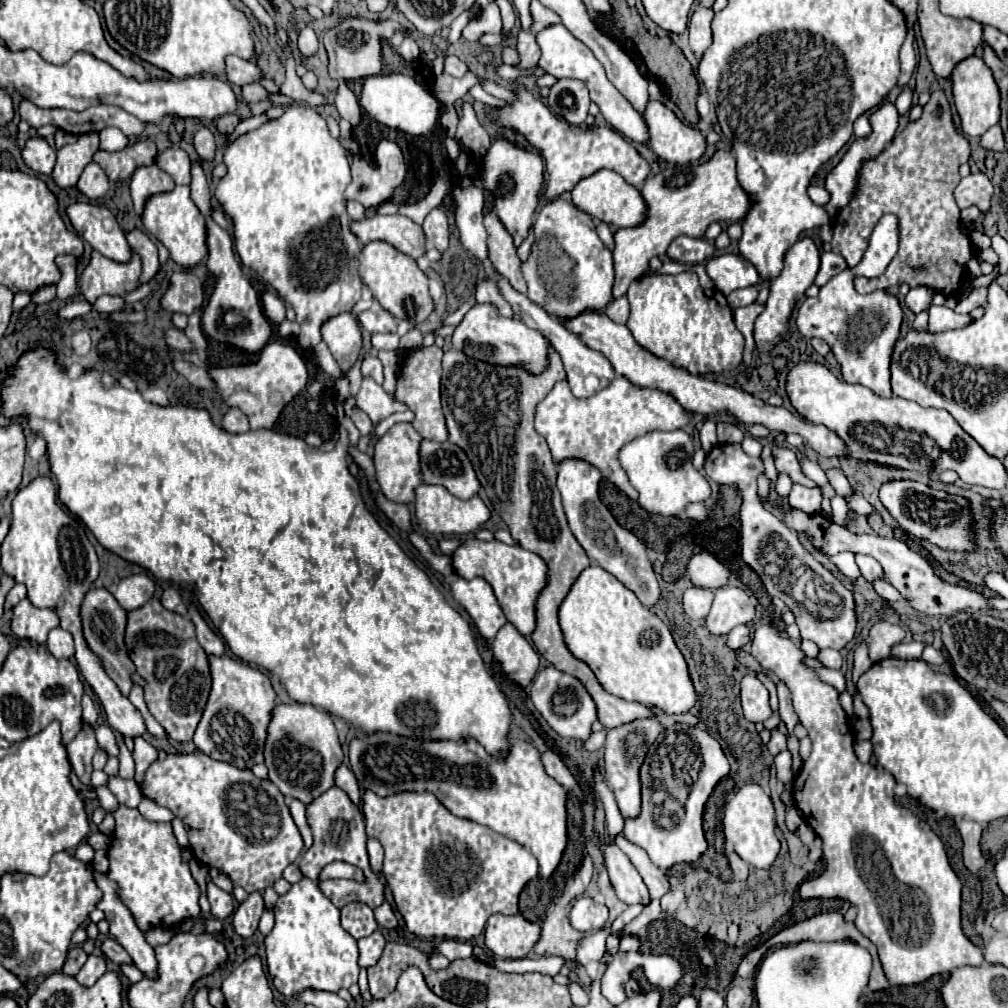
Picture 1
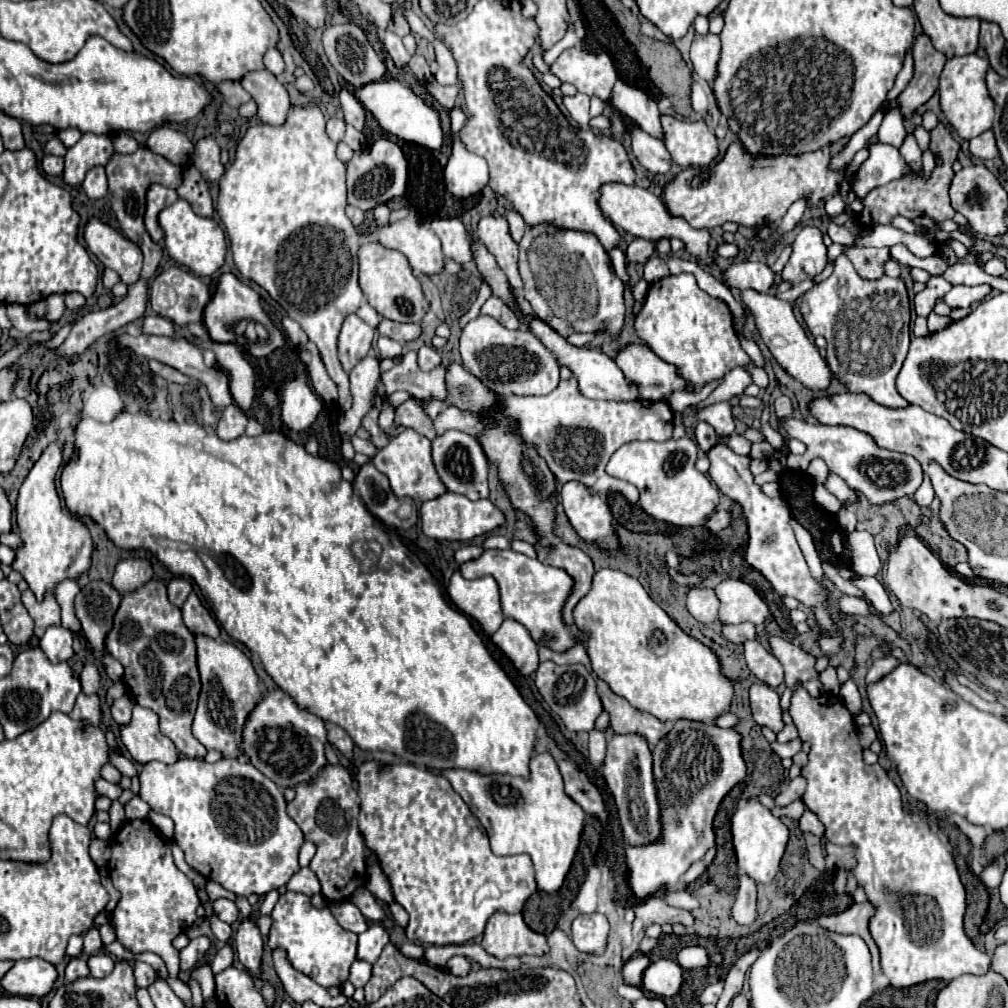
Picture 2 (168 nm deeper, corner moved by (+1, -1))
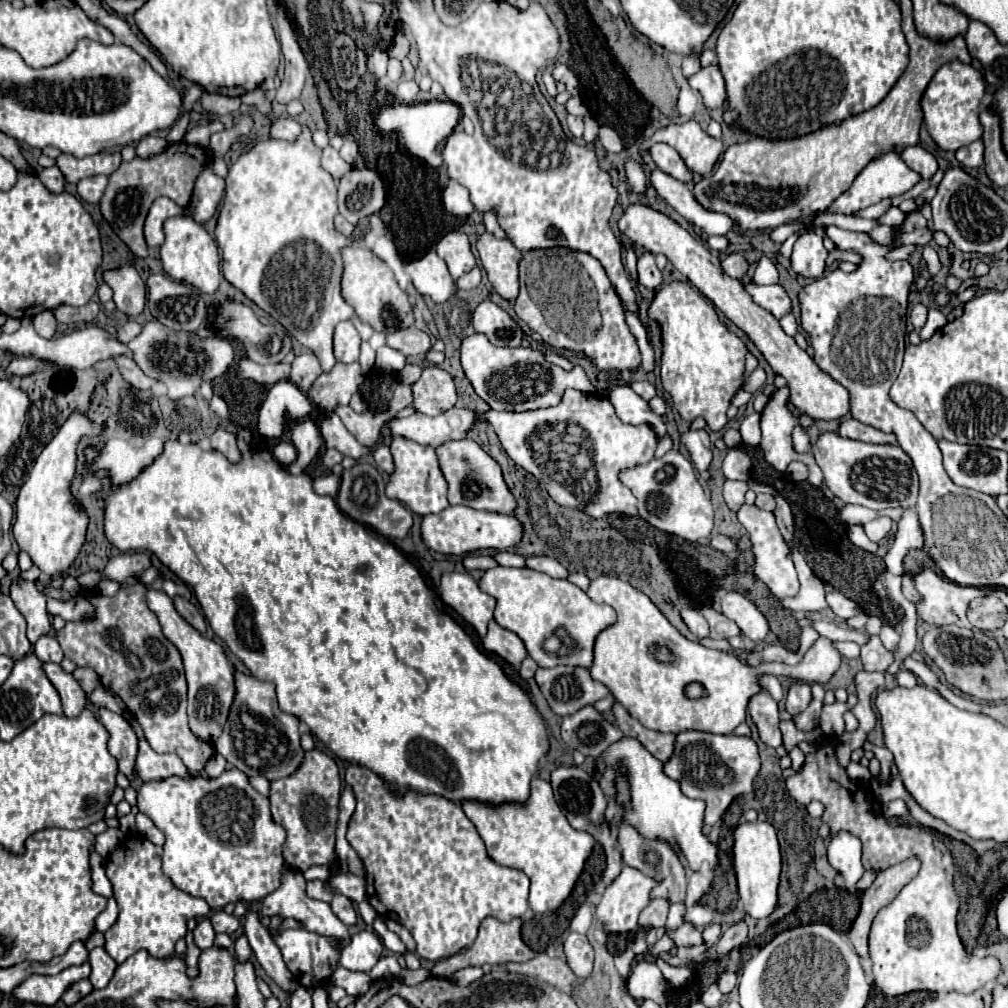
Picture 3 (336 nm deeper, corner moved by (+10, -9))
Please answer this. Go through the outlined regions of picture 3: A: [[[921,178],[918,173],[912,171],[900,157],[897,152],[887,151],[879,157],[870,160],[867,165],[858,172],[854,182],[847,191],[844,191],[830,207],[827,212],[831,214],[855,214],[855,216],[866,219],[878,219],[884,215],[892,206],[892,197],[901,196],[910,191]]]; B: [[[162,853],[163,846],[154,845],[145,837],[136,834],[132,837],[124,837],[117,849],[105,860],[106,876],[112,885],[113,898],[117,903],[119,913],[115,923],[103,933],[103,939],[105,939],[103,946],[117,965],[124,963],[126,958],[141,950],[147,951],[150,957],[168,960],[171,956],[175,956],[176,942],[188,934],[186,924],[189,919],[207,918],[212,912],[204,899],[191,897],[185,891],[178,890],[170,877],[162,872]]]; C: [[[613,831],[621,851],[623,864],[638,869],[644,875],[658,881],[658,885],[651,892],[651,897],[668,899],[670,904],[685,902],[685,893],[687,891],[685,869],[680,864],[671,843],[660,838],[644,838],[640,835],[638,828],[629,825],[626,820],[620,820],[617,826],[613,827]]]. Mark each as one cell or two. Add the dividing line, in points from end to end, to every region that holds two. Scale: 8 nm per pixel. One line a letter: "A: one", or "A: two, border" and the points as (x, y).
A: two, border (890, 198), (882, 198), (878, 202), (861, 208), (854, 213)
B: one
C: one

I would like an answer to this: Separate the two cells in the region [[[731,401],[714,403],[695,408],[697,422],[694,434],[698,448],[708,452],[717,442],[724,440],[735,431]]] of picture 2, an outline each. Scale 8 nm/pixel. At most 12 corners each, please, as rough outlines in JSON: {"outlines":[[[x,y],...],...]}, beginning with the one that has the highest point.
{"outlines":[[[731,401],[695,408],[724,440],[735,431]],[[697,422],[694,430],[698,448],[708,452],[722,441],[713,426]]]}

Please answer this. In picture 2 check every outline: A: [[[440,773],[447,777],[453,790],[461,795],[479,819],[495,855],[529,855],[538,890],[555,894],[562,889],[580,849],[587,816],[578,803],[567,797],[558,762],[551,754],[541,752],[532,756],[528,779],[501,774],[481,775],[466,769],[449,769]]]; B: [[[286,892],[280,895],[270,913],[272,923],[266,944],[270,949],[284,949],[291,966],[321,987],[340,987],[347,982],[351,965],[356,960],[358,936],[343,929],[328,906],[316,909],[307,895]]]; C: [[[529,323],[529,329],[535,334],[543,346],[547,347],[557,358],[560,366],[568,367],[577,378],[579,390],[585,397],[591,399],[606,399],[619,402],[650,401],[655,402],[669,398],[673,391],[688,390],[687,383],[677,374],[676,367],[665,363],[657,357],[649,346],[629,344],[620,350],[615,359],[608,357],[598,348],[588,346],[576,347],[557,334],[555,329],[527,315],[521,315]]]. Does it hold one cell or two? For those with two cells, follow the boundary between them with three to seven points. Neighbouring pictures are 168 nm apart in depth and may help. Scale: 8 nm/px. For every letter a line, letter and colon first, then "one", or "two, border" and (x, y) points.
A: one
B: one
C: two, border (614, 359), (622, 373), (637, 387), (640, 399)

